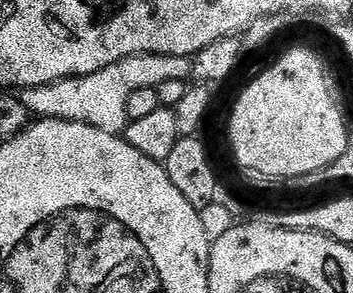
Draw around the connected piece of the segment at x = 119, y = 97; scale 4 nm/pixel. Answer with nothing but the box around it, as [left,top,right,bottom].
[18,54,178,135]

